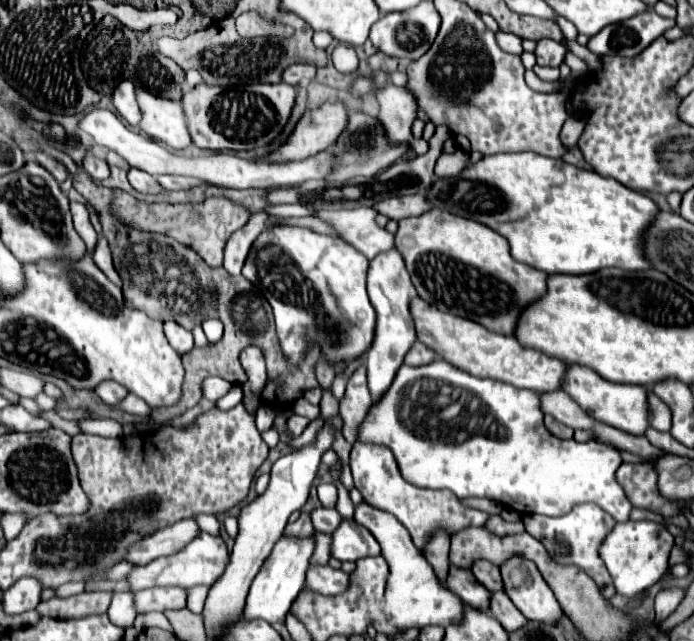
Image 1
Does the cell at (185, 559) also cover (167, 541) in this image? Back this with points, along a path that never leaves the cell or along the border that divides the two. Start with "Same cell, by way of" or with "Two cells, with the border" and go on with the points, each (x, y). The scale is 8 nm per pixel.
Two cells, with the border (133, 565), (146, 565), (160, 556), (176, 554), (177, 551), (182, 550), (201, 531)

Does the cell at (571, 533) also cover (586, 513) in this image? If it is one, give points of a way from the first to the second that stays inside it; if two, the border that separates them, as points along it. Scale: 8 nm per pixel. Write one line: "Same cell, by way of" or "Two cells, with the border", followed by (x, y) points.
Same cell, by way of (571, 532)

